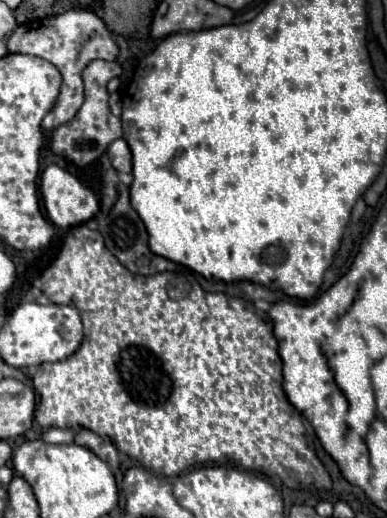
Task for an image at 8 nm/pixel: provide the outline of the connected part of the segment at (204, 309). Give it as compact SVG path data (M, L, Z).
M77 225L73 227L67 235L55 261L43 271L43 293L49 297L49 301L57 305L71 305L79 311L83 329L85 329L85 339L81 347L67 357L65 361L55 361L55 363L43 363L39 365L37 373L33 375L33 387L35 393L39 395L39 403L35 409L35 421L43 427L59 427L59 429L89 429L97 433L99 437L109 437L113 445L117 445L119 451L125 455L137 459L145 469L153 473L163 473L167 477L179 475L193 465L199 463L219 463L219 465L233 465L237 469L247 469L255 471L267 477L279 475L285 485L299 483L301 487L317 487L323 485L323 489L331 487L331 479L323 467L323 463L317 459L315 451L309 447L307 437L305 437L305 425L301 413L287 401L287 395L283 391L283 361L277 351L277 339L273 335L273 323L265 311L259 311L253 303L243 301L243 299L233 299L233 305L230 305L229 299L224 293L205 293L195 277L189 273L187 275L177 275L177 273L157 273L151 277L145 275L133 275L129 273L103 245L103 237L99 231L91 231L87 225Z

